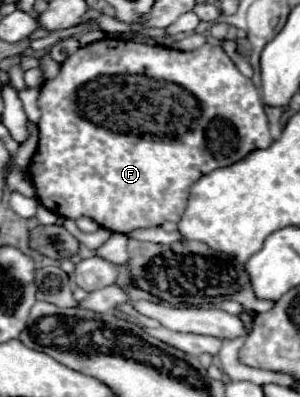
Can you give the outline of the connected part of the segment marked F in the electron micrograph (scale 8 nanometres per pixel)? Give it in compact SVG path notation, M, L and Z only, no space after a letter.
M117 39L95 41L87 47L77 49L71 57L67 57L67 61L63 61L61 65L59 75L43 83L39 95L39 107L43 113L39 119L39 147L29 165L29 173L37 189L39 203L43 203L49 211L63 217L71 217L71 219L89 217L95 223L99 223L103 229L111 229L113 233L131 233L133 229L159 227L165 221L177 223L187 207L189 189L201 175L207 175L219 167L233 165L253 149L265 149L273 143L269 133L269 121L257 87L249 77L243 77L239 73L239 69L223 53L221 47L211 43L205 43L193 51L179 51L163 45L143 45L135 41L117 41Z

